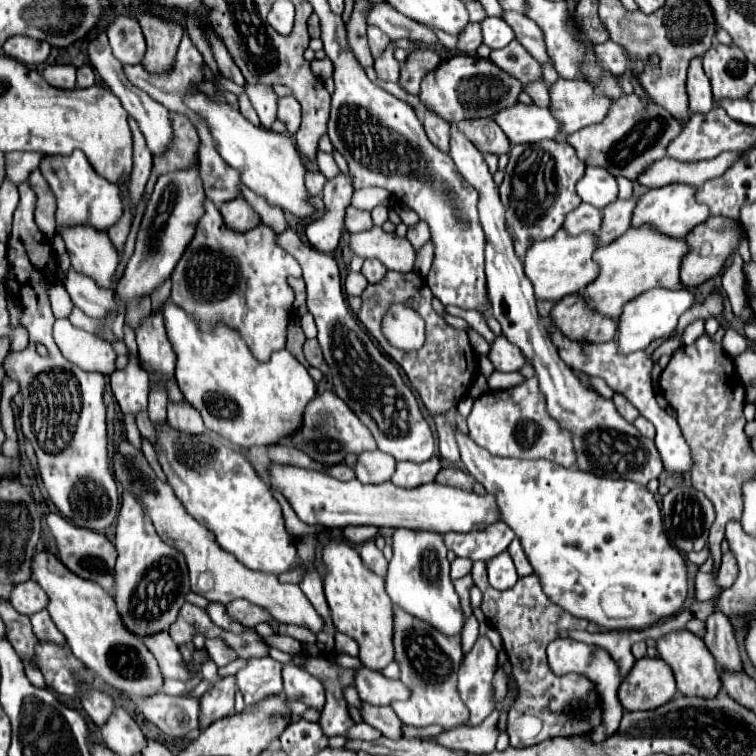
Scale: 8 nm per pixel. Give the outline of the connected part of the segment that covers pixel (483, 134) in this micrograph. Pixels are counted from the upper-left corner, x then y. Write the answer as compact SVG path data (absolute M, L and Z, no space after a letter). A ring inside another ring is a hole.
M474 119L474 123L458 123L458 127L482 153L504 155L510 151L510 139L494 119Z

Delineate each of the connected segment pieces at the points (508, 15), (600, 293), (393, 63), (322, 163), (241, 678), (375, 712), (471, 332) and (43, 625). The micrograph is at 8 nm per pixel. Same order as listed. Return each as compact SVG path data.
M504 11L502 19L512 27L516 39L526 47L526 51L530 51L530 55L534 55L534 59L538 59L540 63L550 63L550 57L546 55L546 47L542 43L540 27L536 27L526 15L516 11Z
M652 225L632 227L630 231L626 231L626 235L618 237L610 245L598 247L594 259L598 259L600 275L594 283L590 283L590 287L586 287L582 295L602 315L620 317L624 305L648 289L682 289L684 285L680 281L680 265L688 253L690 245L686 239L668 237Z
M389 44L388 49L378 59L374 59L374 68L378 79L398 83L398 79L400 79L400 63L394 59L394 49L396 47Z
M318 151L316 165L318 165L318 169L320 169L320 173L322 173L324 177L336 177L336 173L340 173L340 169L338 169L338 165L336 165L334 157L332 157L332 155L328 155L328 153Z
M260 657L260 659L248 659L246 667L242 667L236 673L236 683L238 689L244 695L246 705L254 705L256 701L282 693L282 663L270 659L270 657Z
M362 703L360 715L368 725L382 731L382 735L390 739L398 739L402 735L402 721L392 713L390 707L374 707L374 705Z
M469 327L467 333L470 345L472 346L473 350L477 354L488 356L488 353L490 351L490 344L471 327Z
M38 611L38 613L32 613L30 615L30 621L32 621L32 629L34 629L34 635L42 641L52 641L52 643L64 643L64 635L56 629L56 625L52 623L48 611Z

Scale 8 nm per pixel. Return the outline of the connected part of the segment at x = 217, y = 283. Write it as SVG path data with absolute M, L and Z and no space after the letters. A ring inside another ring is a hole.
M204 199L204 215L196 225L196 233L188 243L184 255L180 257L174 273L172 273L172 301L178 303L184 311L192 313L196 321L200 321L202 329L210 329L216 321L224 321L230 327L238 329L252 355L258 361L266 361L272 351L278 351L286 345L286 327L290 321L294 291L288 285L290 277L302 277L298 261L290 257L290 253L278 247L278 235L268 225L258 225L252 231L238 233L230 231L224 225L220 209L212 203L212 199Z

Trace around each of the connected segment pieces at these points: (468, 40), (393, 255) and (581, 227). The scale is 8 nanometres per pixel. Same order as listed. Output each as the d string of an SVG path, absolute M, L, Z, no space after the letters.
M468 23L464 27L464 31L458 35L458 45L456 49L460 53L474 53L478 49L478 45L482 43L482 33L480 33L480 23Z
M382 227L350 235L350 251L362 259L378 259L386 269L400 273L412 271L416 257L408 239L386 233Z
M582 203L580 207L576 207L564 223L564 229L570 231L572 235L578 231L594 231L598 233L602 225L602 209L590 207L588 203Z

